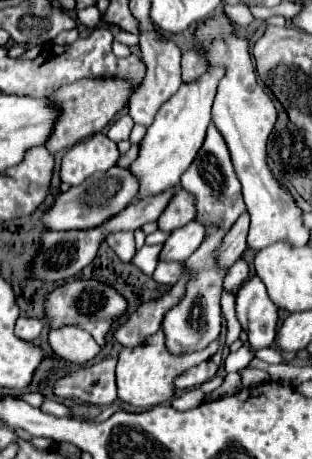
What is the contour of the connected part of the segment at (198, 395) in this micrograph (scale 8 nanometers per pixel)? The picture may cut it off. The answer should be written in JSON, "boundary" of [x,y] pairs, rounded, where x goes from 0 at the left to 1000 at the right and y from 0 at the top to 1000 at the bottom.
{"boundary":[[[696,819],[689,828],[676,828],[676,832],[651,837],[651,841],[638,841],[638,845],[631,845],[631,850],[619,850],[619,854],[587,854],[587,858],[561,863],[561,867],[548,871],[548,885],[571,895],[599,895],[625,889],[625,885],[644,876],[651,858],[663,858],[663,854],[676,854],[676,850],[689,850],[689,845],[696,845],[696,828],[702,828],[702,837],[715,832],[715,824],[702,824],[702,819]]]}

